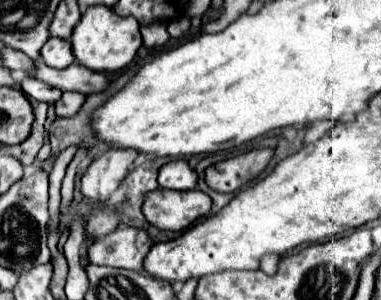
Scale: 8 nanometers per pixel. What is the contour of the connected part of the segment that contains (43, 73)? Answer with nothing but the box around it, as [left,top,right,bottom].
[28,58,108,94]

